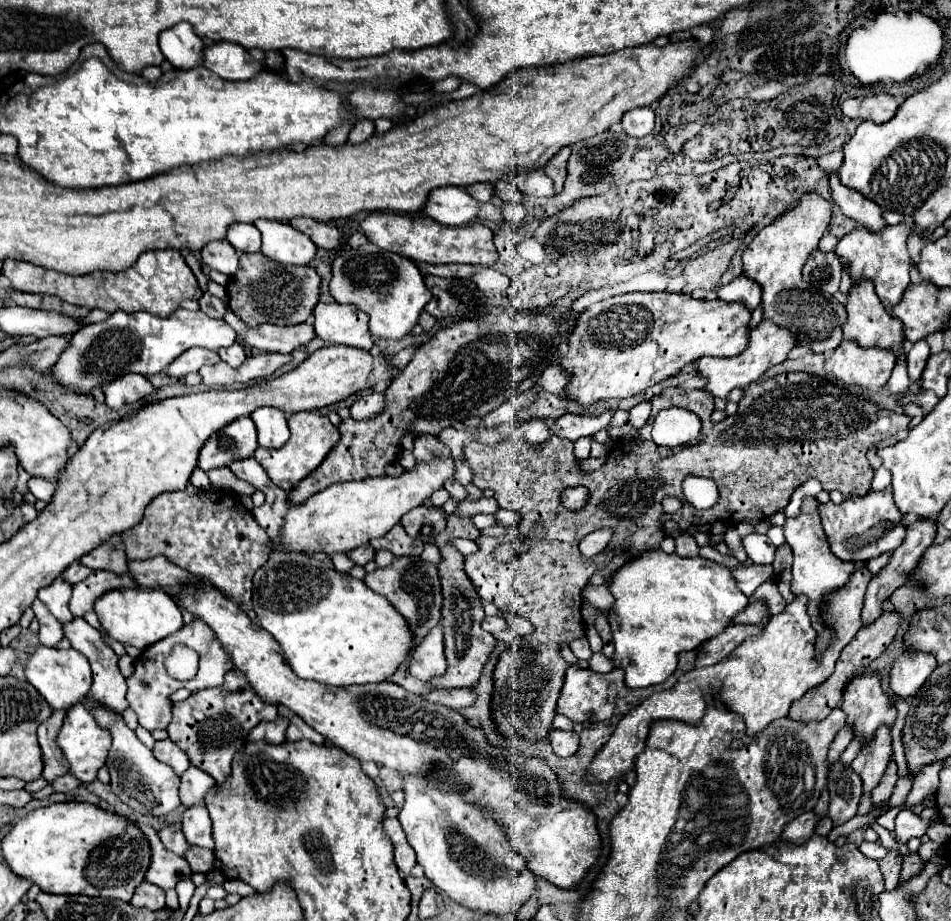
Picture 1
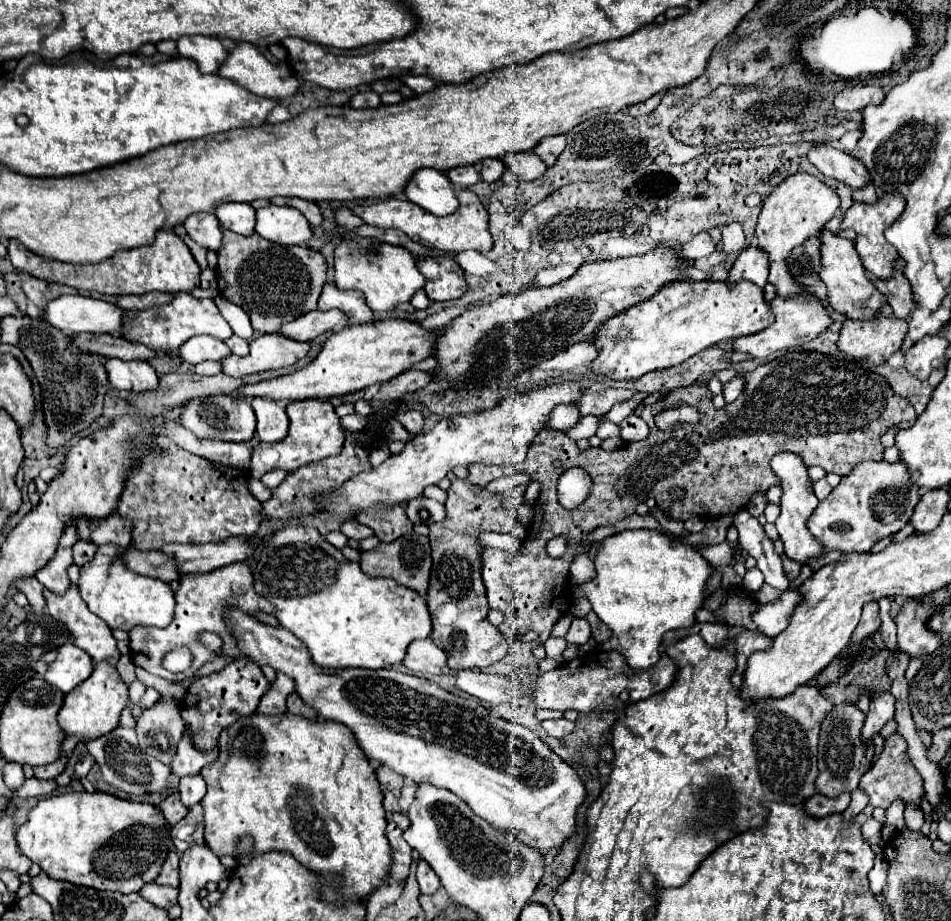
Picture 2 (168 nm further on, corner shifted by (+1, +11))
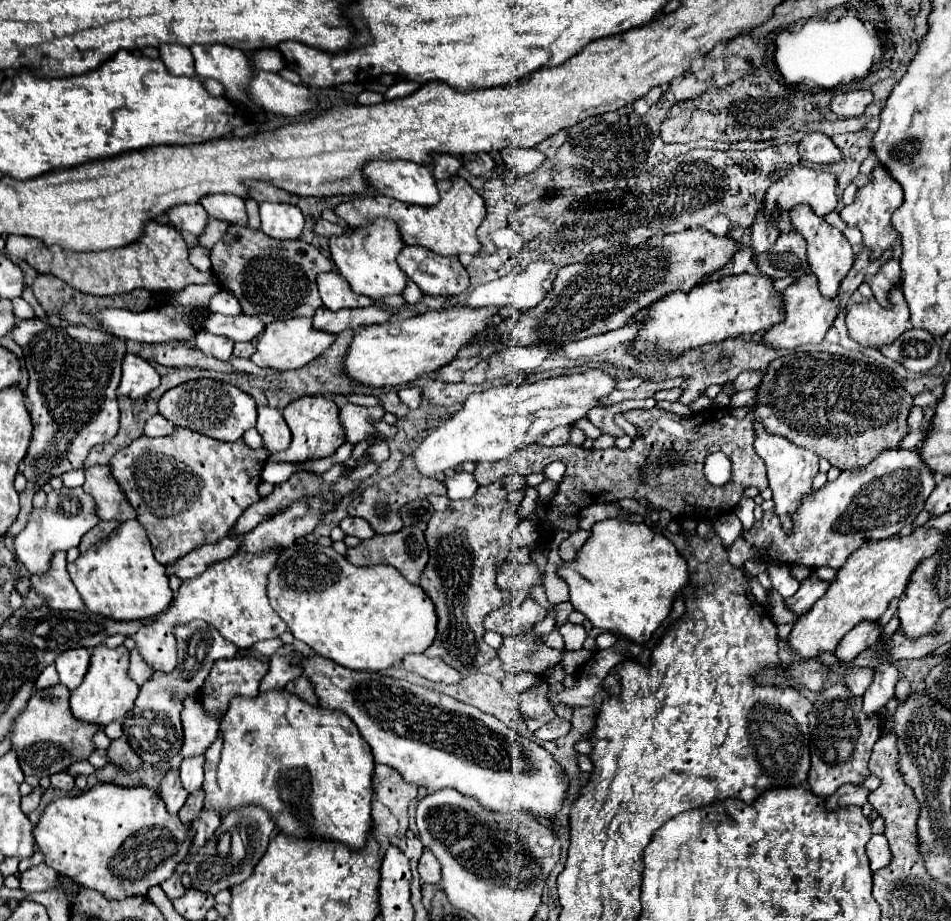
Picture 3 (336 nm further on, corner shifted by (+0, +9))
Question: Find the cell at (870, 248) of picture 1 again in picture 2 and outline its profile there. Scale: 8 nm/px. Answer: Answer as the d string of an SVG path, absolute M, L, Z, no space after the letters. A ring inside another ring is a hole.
M883 193L879 195L877 203L853 203L847 213L843 215L841 221L841 229L855 229L857 231L857 239L855 239L855 249L859 253L859 257L863 259L863 265L867 271L871 271L877 279L887 279L893 275L893 261L899 257L895 247L887 243L887 239L883 237L883 231L901 215L901 211L905 209L905 199L897 193Z

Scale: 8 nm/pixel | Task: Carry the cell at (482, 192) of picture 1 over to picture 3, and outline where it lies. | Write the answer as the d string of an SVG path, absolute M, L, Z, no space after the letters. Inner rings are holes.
M438 155L434 157L432 163L432 175L440 181L440 179L452 179L462 171L462 161L452 157L452 155Z

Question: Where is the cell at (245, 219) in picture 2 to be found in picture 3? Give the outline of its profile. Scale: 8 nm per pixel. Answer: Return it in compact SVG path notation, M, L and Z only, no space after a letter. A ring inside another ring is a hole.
M210 195L200 201L200 205L208 211L210 217L232 223L232 225L246 225L248 213L244 207L244 199L234 195Z

